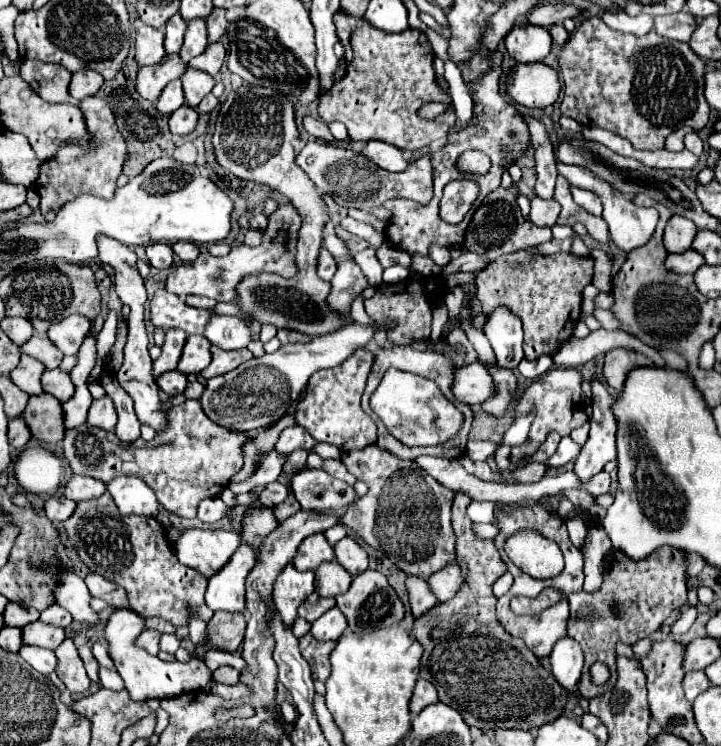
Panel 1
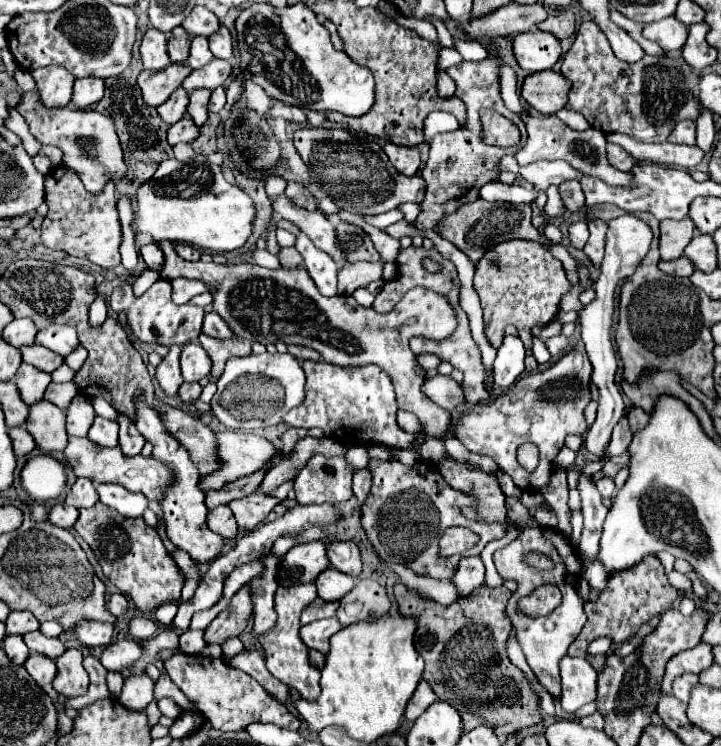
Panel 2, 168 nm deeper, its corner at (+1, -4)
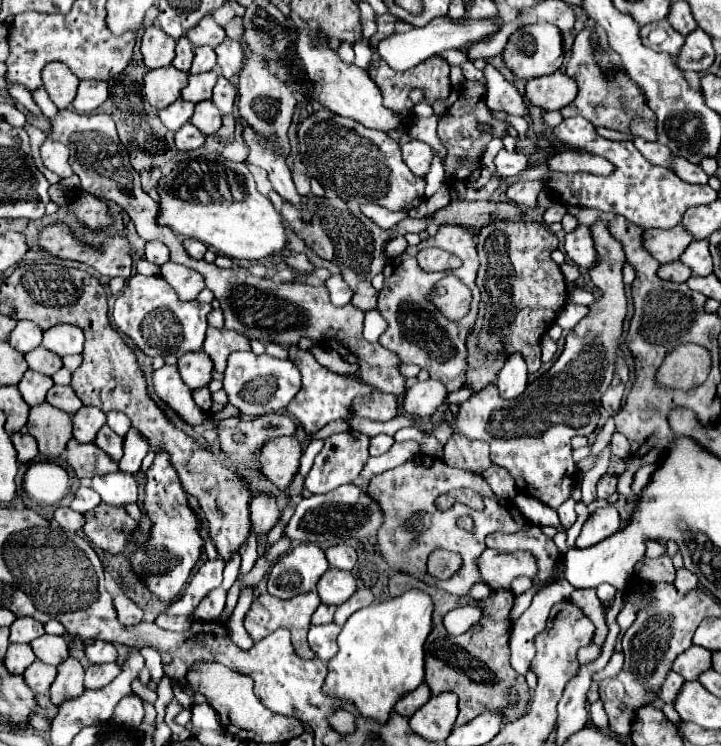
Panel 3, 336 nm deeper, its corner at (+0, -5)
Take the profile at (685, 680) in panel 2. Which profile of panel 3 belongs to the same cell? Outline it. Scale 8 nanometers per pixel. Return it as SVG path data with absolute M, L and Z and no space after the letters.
M670 672L670 674L668 674L668 678L666 678L666 682L662 684L660 700L662 700L664 704L674 702L674 700L676 700L676 696L678 696L678 692L682 690L682 684L684 684L684 682L686 682L686 680L684 680L680 674Z

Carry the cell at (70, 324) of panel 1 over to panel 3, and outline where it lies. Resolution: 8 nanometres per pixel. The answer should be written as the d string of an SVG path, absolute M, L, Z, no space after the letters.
M58 324L44 332L42 346L56 352L58 356L66 354L82 354L84 348L84 332L74 324Z

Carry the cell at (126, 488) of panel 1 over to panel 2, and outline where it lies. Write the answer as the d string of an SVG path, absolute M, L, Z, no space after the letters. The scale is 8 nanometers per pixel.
M99 483L97 493L101 503L115 509L123 517L141 517L147 509L147 497L143 493L133 493L117 483Z

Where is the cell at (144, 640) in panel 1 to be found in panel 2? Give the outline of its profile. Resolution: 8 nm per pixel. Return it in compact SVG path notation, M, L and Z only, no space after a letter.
M127 639L127 641L117 641L117 643L109 645L109 647L105 647L99 661L109 671L119 671L119 669L131 667L139 657L141 657L139 643Z

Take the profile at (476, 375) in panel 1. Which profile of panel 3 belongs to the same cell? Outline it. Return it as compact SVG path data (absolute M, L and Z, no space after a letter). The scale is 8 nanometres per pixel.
M426 380L418 382L408 388L402 404L402 412L414 418L428 418L432 416L442 404L446 404L448 390L442 386L442 382Z

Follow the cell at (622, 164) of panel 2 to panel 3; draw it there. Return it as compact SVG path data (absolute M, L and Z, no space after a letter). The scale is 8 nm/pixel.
M570 150L560 152L556 158L550 158L548 168L552 172L562 172L562 174L588 172L588 174L606 176L614 172L614 164L604 156L590 154L590 152L570 152Z

